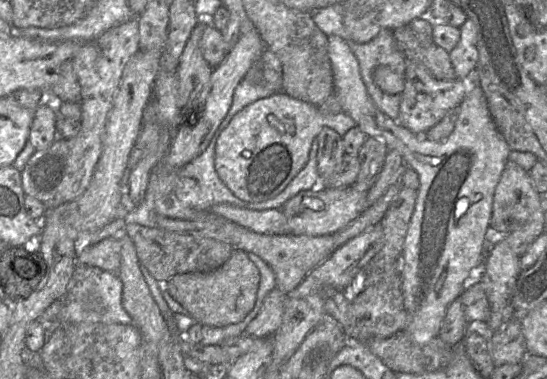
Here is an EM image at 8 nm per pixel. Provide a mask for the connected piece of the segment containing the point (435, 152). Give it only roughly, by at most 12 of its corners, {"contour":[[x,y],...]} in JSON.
{"contour":[[328,36],[334,93],[420,187],[400,273],[418,344],[483,265],[512,150],[473,79],[443,142],[375,106]]}

